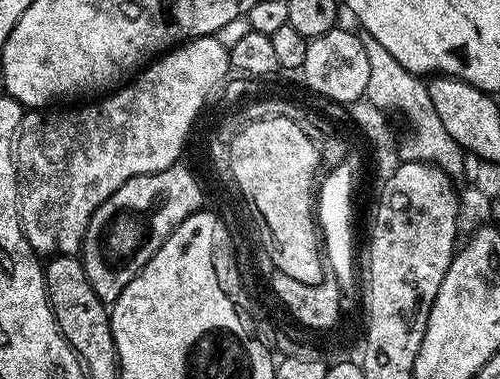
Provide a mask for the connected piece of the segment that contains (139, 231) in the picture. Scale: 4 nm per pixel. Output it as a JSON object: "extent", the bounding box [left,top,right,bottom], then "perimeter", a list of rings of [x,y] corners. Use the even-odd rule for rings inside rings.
{"extent":[79,164,205,304],"perimeter":[[[184,164],[127,180],[127,184],[95,208],[79,251],[87,280],[91,280],[91,288],[95,288],[95,296],[107,304],[116,302],[123,288],[127,288],[151,256],[159,252],[174,228],[205,205],[205,194],[196,176]]]}

